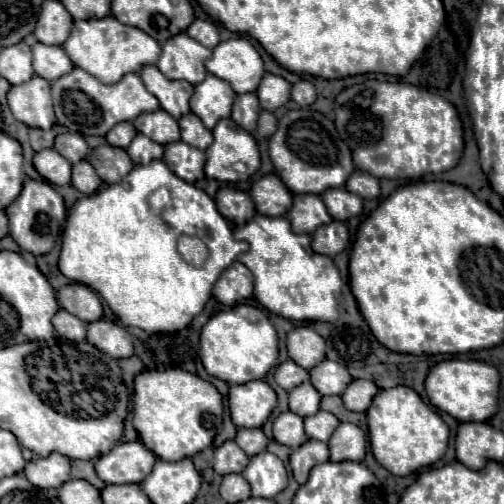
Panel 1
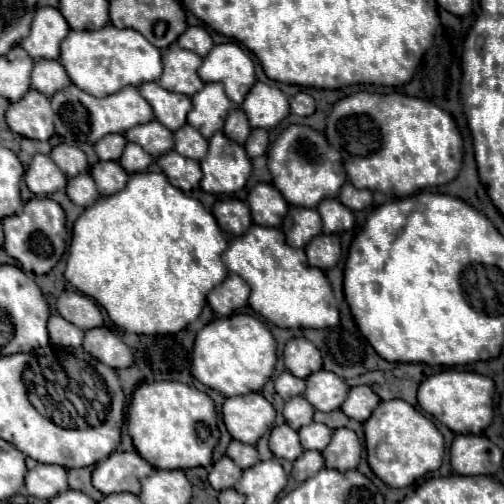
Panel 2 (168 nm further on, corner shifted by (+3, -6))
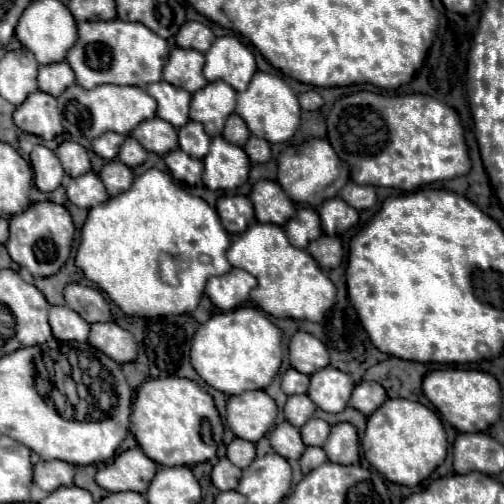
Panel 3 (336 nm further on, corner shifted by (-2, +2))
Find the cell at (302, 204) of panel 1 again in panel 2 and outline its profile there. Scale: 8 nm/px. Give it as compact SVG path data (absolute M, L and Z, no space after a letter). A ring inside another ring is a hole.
M290 208L282 222L286 242L294 248L304 248L314 236L322 232L322 218L314 208Z

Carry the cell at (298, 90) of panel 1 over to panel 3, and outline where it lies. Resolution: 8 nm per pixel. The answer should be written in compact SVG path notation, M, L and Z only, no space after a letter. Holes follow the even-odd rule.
M309 90L299 96L299 104L303 110L319 110L323 106L323 98L315 90Z

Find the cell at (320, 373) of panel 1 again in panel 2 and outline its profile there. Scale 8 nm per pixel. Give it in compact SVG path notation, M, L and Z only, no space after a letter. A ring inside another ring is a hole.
M318 370L306 378L304 396L306 396L306 400L310 400L310 404L316 410L330 412L330 410L342 406L342 402L348 396L348 390L350 390L350 386L340 376L336 376L334 372L328 372L328 370Z

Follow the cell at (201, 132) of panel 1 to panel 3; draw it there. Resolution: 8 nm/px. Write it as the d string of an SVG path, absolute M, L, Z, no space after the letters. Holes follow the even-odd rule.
M189 120L177 132L179 132L179 148L183 152L187 152L189 156L195 156L197 160L203 160L203 156L207 154L209 144L211 144L211 136L205 134L203 126L199 122Z

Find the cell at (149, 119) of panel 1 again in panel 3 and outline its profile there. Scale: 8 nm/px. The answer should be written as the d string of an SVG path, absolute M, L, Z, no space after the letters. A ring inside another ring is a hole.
M157 116L139 124L139 128L135 128L131 136L135 140L139 140L139 144L147 152L155 152L159 156L163 156L171 150L177 150L177 146L179 146L177 144L177 130L169 122L157 118Z

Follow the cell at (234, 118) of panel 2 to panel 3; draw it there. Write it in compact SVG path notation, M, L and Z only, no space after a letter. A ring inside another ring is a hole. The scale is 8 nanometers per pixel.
M231 114L231 116L227 118L225 128L223 128L223 138L225 138L225 140L231 140L231 144L243 146L243 144L247 142L247 138L249 138L249 132L247 132L247 126L243 124L243 118Z

